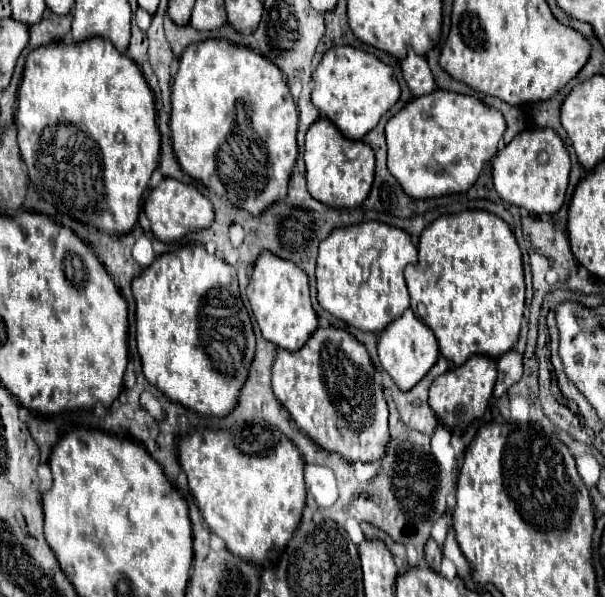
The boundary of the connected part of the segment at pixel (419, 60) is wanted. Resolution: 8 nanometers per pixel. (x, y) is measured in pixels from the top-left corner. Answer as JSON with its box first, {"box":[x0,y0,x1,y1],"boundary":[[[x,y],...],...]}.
{"box":[400,51,436,97],"boundary":[[[408,51],[408,55],[400,61],[400,67],[402,67],[402,75],[404,75],[410,91],[416,97],[430,95],[436,89],[432,71],[430,71],[430,67],[426,63],[426,57],[416,55],[414,51]]]}

